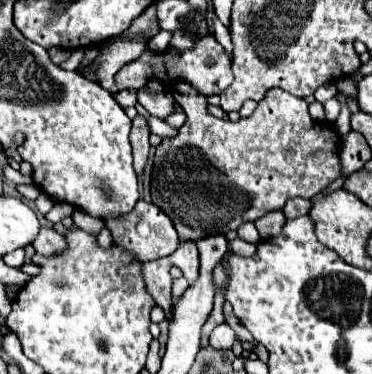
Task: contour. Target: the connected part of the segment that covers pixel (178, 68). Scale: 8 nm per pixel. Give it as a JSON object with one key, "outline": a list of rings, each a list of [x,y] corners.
{"outline":[[[207,32],[207,34],[203,34],[195,40],[193,48],[187,48],[187,50],[167,48],[165,52],[153,52],[153,50],[147,48],[137,60],[125,64],[115,74],[115,84],[117,84],[117,90],[127,90],[127,88],[141,90],[149,80],[161,80],[161,78],[167,78],[167,82],[169,82],[167,86],[173,86],[177,80],[185,80],[187,84],[191,84],[203,96],[221,94],[233,82],[231,56],[215,40],[215,36],[211,32]]]}

